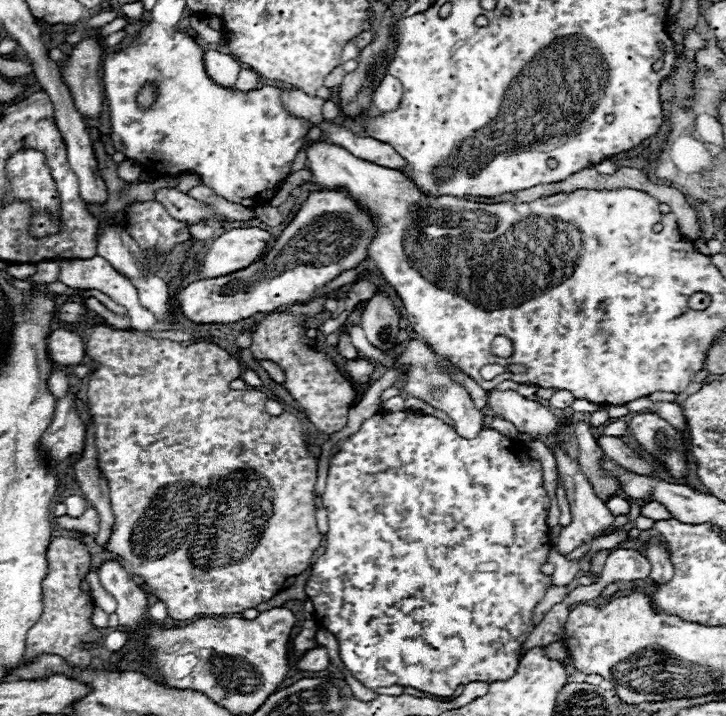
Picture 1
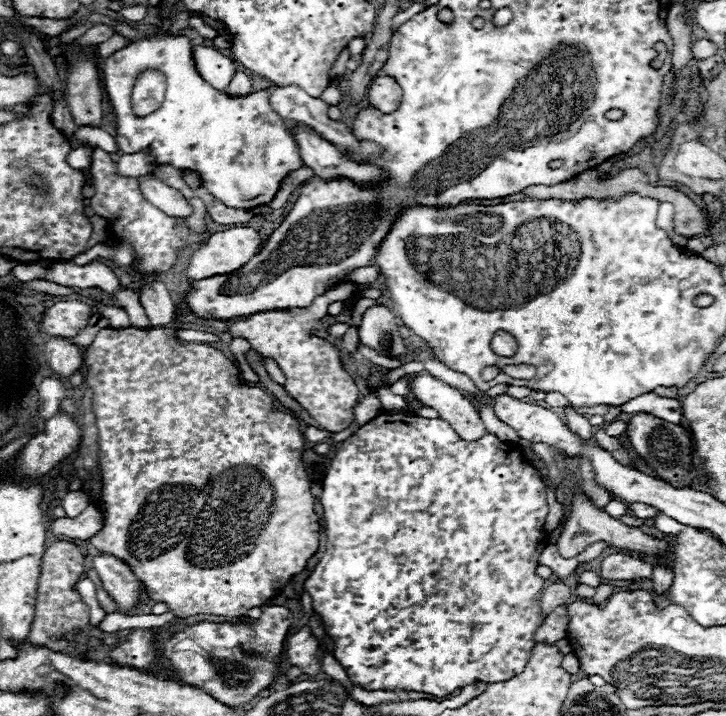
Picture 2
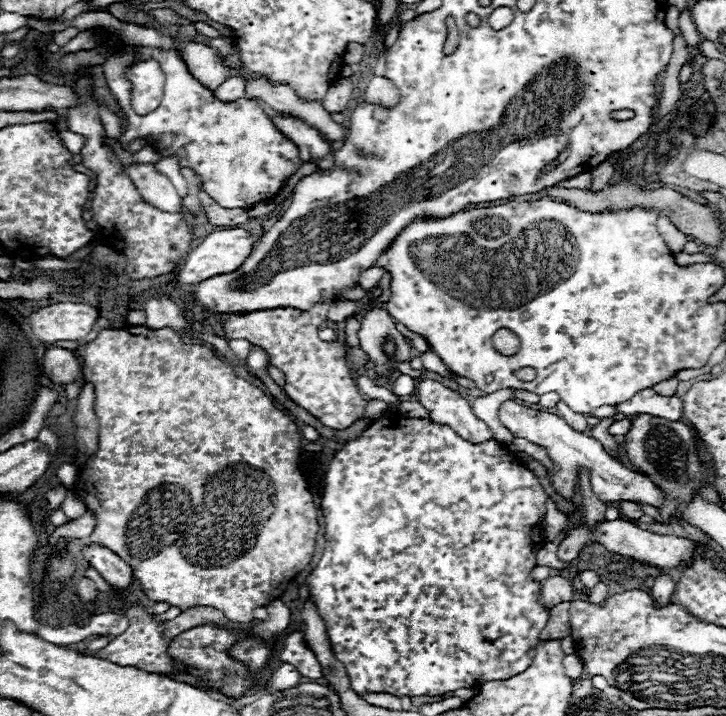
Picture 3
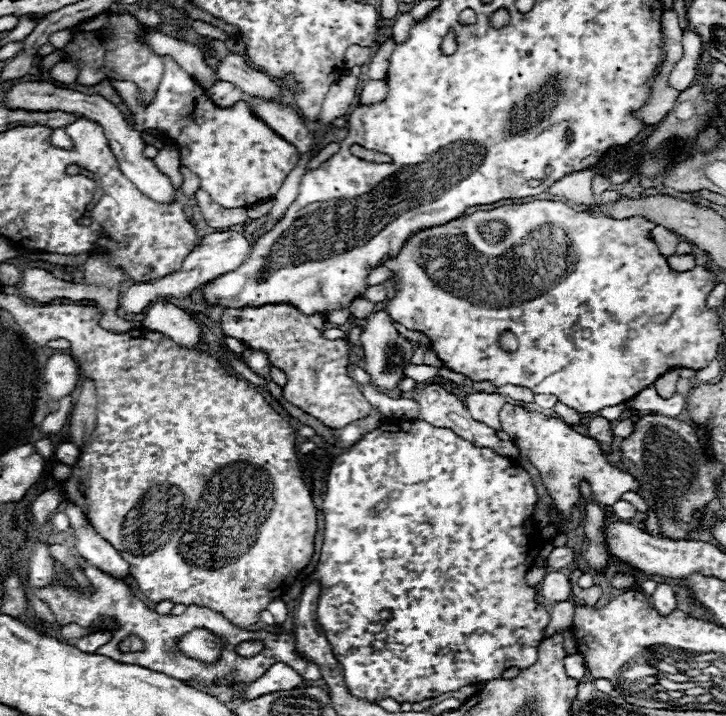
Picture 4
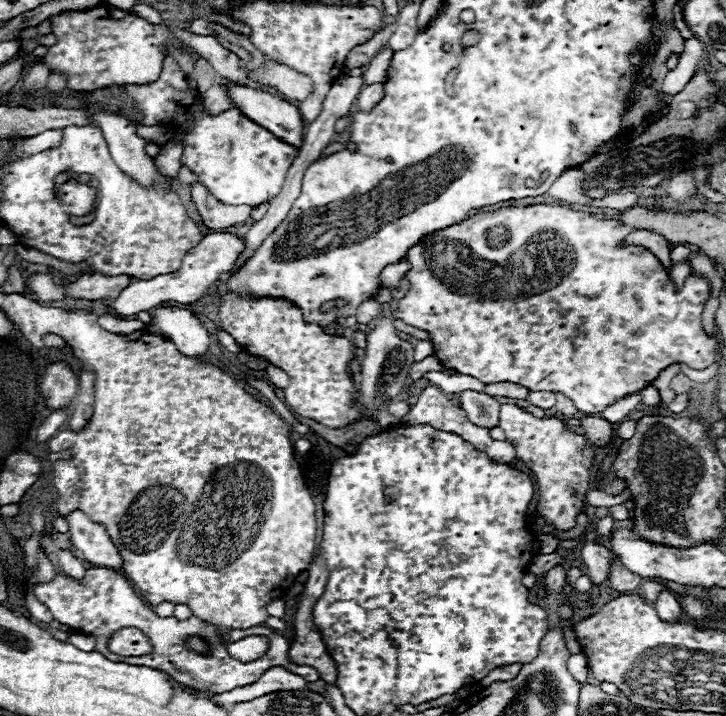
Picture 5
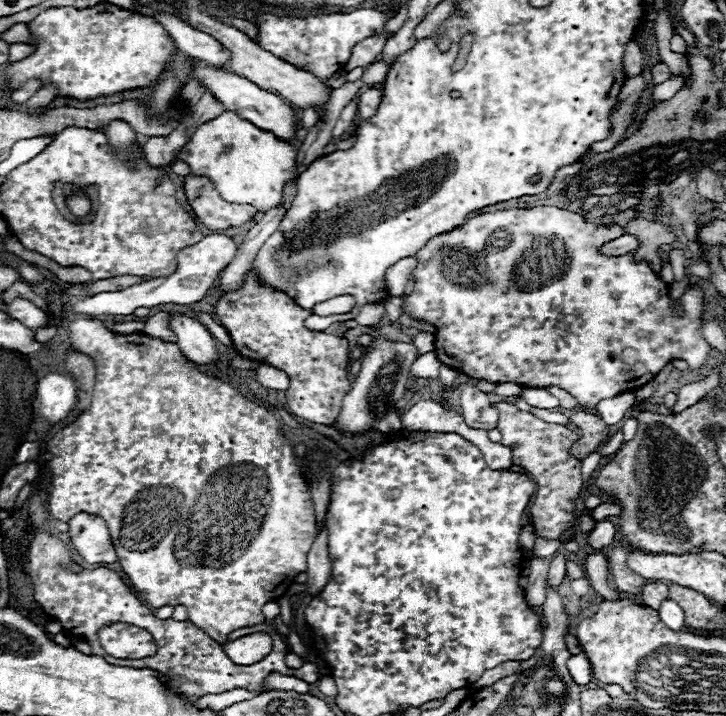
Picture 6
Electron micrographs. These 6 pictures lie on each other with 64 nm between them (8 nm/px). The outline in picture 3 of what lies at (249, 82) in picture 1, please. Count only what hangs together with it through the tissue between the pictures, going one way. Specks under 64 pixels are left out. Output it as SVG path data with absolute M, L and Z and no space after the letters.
M232 76L214 92L220 96L220 100L238 100L246 96L246 82L242 76Z

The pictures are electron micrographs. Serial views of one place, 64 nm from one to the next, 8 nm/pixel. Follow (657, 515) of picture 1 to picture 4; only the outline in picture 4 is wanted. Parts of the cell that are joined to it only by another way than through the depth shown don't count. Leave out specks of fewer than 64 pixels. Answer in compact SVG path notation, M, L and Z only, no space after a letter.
M618 500L618 502L612 506L612 512L614 512L614 516L616 516L618 520L630 520L630 518L636 516L636 508L634 508L630 502L626 502L626 500Z

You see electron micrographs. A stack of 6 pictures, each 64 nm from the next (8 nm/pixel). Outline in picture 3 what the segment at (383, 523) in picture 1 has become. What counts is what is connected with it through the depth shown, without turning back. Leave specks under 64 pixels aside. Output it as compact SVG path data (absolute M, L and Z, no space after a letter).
M384 414L380 416L376 422L372 422L362 434L360 438L356 440L350 440L342 446L342 450L334 456L334 460L330 462L328 466L328 472L326 472L326 486L324 486L324 494L322 494L322 516L324 516L324 522L326 522L326 546L324 546L324 552L322 552L322 558L318 562L318 566L314 568L314 572L306 578L306 586L310 588L310 596L312 596L312 602L316 604L316 610L320 612L320 618L324 620L326 624L326 632L328 632L328 640L332 644L332 652L334 656L344 664L346 672L348 672L348 678L350 678L350 684L352 684L352 690L356 694L370 694L370 692L390 692L394 696L442 696L446 692L452 692L452 690L458 690L458 688L470 688L472 684L482 684L482 682L490 682L490 680L506 680L506 678L512 678L520 672L524 672L530 664L532 664L532 658L536 654L536 646L538 646L538 634L540 630L544 628L544 624L548 622L548 610L540 604L540 590L542 590L542 584L538 580L534 580L530 576L532 568L536 566L536 554L538 550L546 544L542 540L542 520L546 516L546 498L548 494L544 492L544 488L540 486L540 480L536 478L536 474L532 470L528 470L514 454L510 454L504 446L500 446L500 442L496 440L486 440L486 442L480 442L480 444L472 444L472 442L466 442L462 440L450 426L446 424L436 424L428 418L406 418L402 414Z

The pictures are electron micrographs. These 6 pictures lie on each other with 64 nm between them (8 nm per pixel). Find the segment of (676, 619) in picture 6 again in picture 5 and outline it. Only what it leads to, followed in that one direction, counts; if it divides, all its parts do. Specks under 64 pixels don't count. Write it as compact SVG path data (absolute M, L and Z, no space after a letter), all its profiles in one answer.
M664 588L658 596L658 600L654 602L654 608L658 612L658 616L666 622L672 622L676 618L682 618L682 608L680 608L680 602L676 600L674 592L670 588Z

